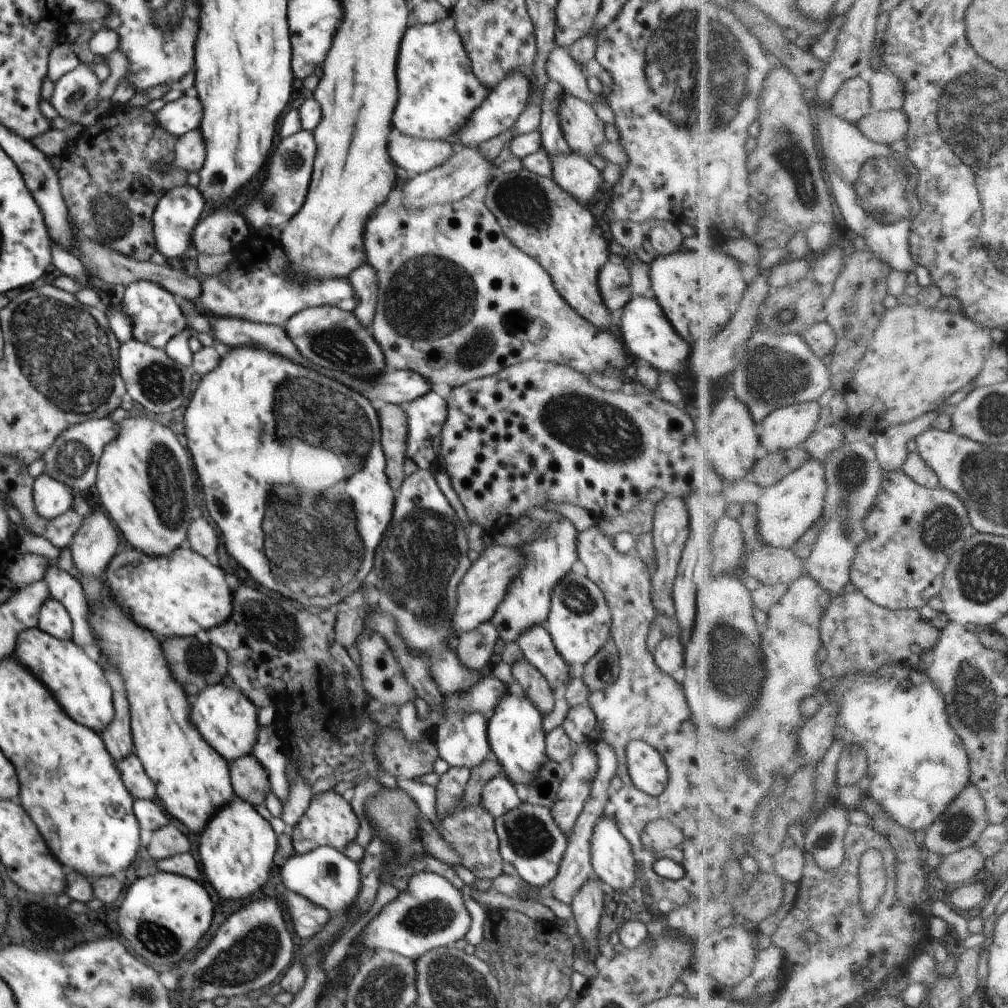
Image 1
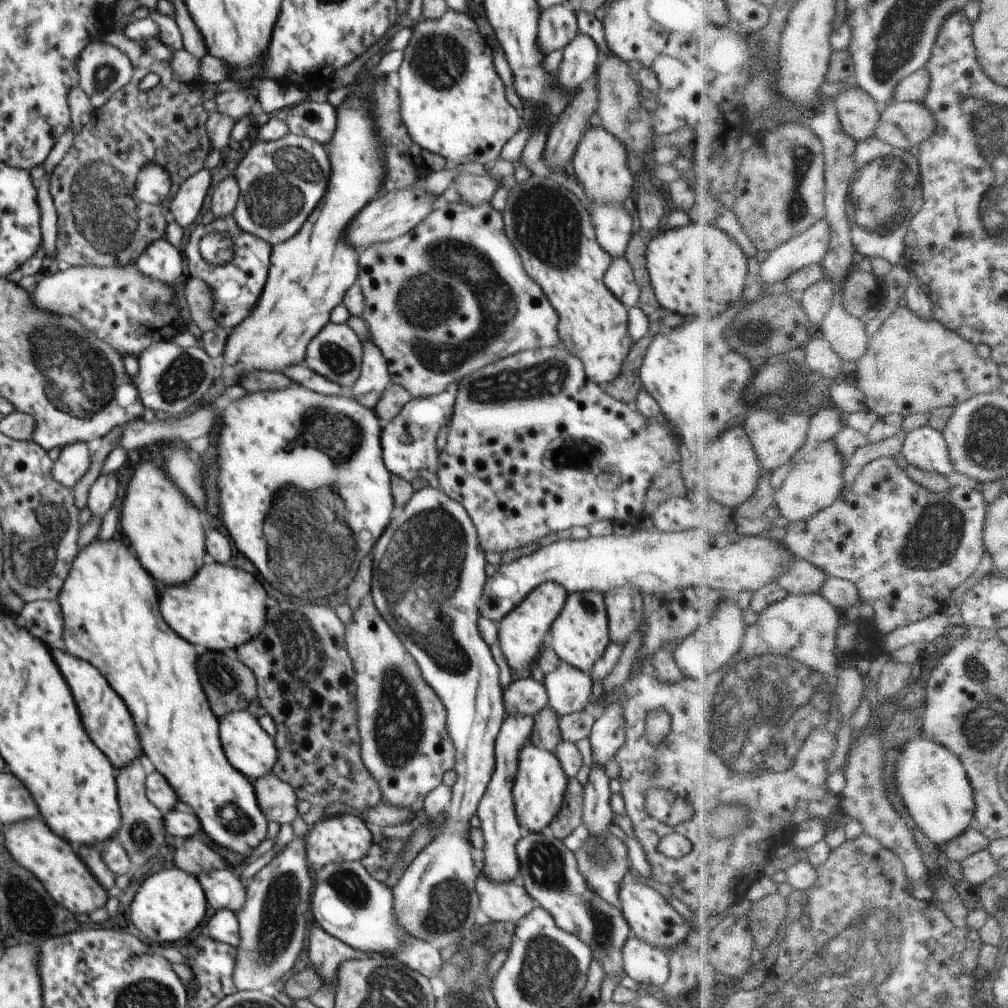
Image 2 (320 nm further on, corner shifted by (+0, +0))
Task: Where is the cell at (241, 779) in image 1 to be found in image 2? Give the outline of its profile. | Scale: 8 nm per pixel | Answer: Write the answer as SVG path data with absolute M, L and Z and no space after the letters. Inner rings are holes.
M273 772L252 783L258 806L267 822L276 822L282 826L291 823L299 814L299 800L294 787L281 781Z

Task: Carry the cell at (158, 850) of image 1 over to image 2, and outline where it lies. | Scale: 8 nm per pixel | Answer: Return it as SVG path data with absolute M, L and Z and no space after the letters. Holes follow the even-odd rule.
M192 837L185 839L175 850L172 859L173 866L195 875L227 868L226 861L218 852Z

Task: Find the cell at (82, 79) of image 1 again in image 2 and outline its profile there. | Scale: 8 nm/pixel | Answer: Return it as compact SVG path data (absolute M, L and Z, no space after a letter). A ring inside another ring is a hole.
M94 39L81 52L77 60L79 74L79 88L85 92L95 109L104 106L112 100L122 87L125 87L133 75L133 66L129 56L118 47L112 46L108 41Z

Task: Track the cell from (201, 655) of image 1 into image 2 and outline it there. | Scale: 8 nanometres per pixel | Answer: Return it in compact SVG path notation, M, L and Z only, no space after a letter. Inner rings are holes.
M201 650L198 658L198 676L202 678L202 688L208 694L213 713L219 718L236 711L246 711L250 702L258 699L255 674L240 659L232 660L224 653Z

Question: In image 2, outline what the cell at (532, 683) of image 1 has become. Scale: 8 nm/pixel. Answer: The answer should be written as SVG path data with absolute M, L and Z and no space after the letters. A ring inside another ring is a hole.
M546 706L533 717L534 728L528 742L554 754L563 740L557 714L550 706Z

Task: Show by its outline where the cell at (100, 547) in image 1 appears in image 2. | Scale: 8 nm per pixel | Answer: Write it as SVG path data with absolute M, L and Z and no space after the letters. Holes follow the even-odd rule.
M101 473L89 489L87 500L92 517L102 517L118 498L118 477L116 473Z

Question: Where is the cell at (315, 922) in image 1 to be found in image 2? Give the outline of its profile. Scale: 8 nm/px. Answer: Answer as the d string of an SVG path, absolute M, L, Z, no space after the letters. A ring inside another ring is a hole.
M316 924L311 930L309 940L308 952L311 964L316 967L315 973L323 980L324 987L327 988L337 978L337 970L342 961L375 956L375 952L366 954L360 950L354 950Z

